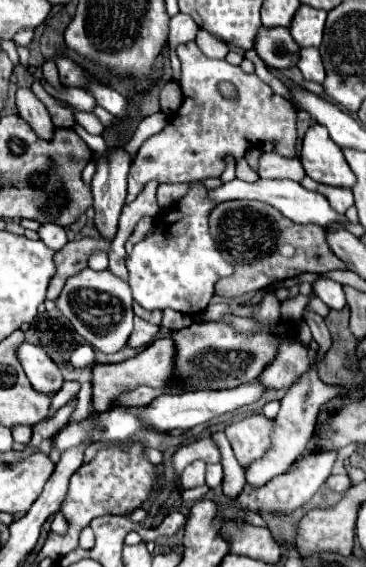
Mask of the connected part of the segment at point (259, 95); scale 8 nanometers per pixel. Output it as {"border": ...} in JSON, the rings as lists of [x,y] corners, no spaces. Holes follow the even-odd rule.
{"border":[[[196,41],[184,43],[176,47],[176,55],[182,65],[182,75],[180,75],[180,87],[182,87],[182,105],[180,109],[172,115],[172,119],[166,123],[166,127],[146,139],[142,147],[138,149],[130,173],[128,173],[128,199],[126,203],[134,201],[138,193],[146,187],[148,181],[158,181],[158,183],[192,183],[198,179],[208,179],[208,177],[220,177],[226,169],[226,157],[232,155],[234,161],[238,163],[248,149],[260,147],[260,143],[272,143],[272,151],[284,157],[296,157],[296,109],[290,105],[290,101],[282,99],[276,95],[270,85],[266,85],[256,73],[244,73],[240,67],[234,67],[226,61],[218,59],[208,59],[196,45]],[[228,81],[236,85],[238,89],[238,99],[228,101],[218,93],[218,83]]]}

